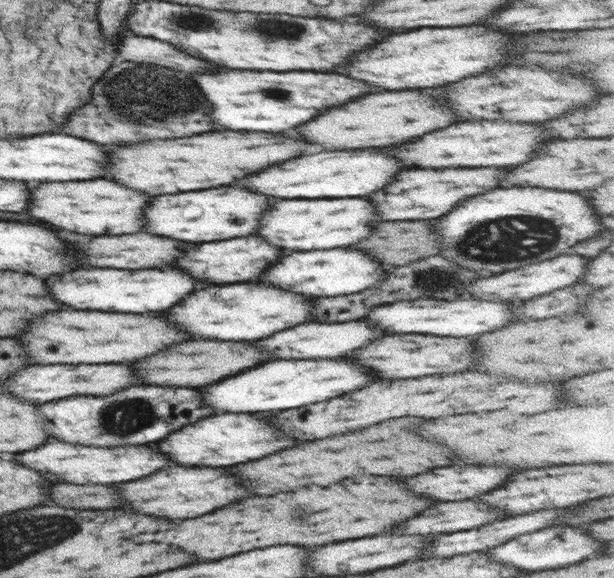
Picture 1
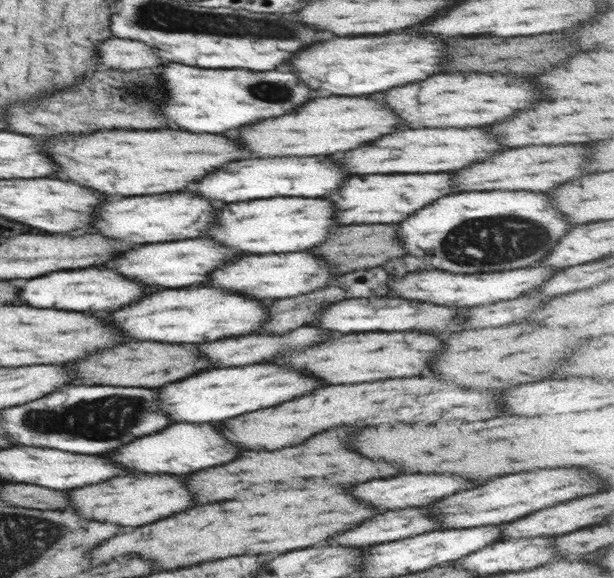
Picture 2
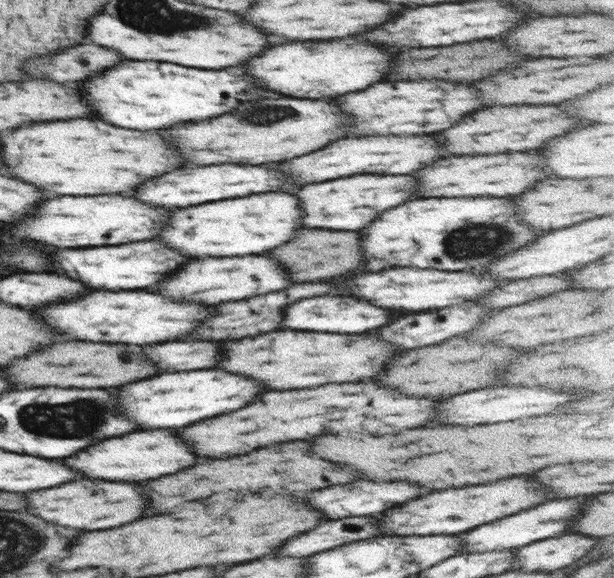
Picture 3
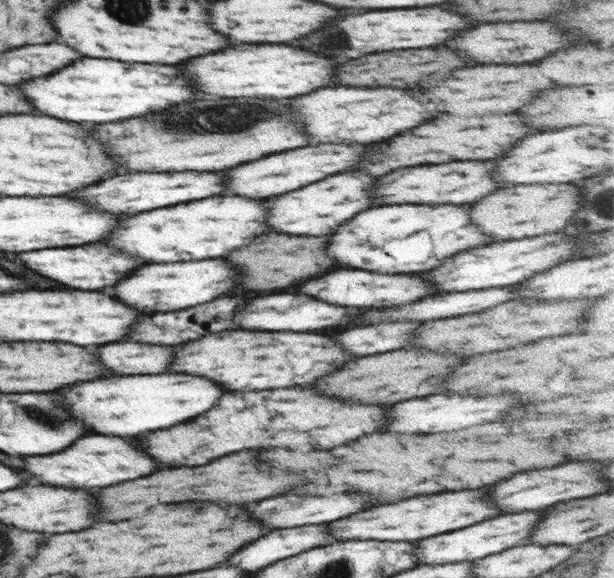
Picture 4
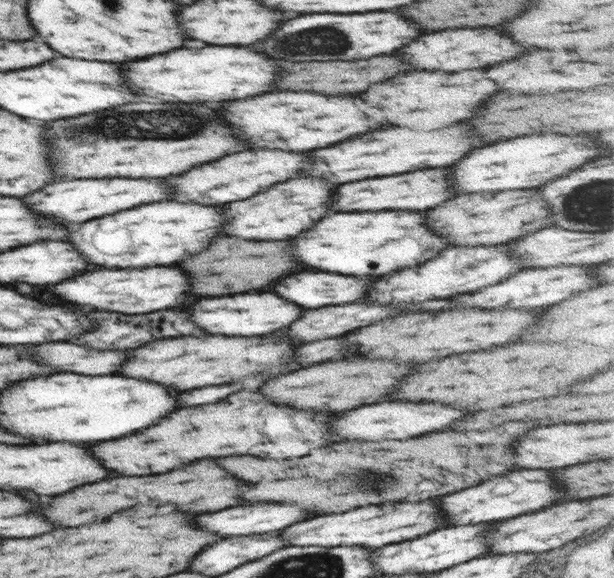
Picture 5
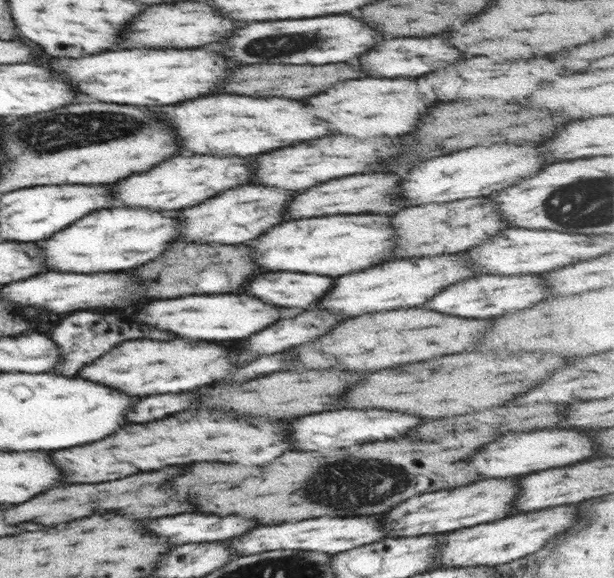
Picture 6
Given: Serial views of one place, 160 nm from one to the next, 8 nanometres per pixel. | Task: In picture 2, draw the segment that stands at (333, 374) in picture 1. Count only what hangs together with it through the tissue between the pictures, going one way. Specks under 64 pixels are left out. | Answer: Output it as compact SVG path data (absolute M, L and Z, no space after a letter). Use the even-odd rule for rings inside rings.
M250 364L240 368L214 368L160 386L158 400L162 410L174 422L222 422L238 414L270 408L296 396L304 396L316 388L320 386L314 378L310 380L310 376L304 376L292 368L282 368L276 364Z

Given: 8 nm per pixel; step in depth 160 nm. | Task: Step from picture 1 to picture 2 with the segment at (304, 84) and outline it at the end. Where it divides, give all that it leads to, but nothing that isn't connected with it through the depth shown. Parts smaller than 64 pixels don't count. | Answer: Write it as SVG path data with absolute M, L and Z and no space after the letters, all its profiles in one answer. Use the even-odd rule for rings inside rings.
M162 64L158 72L168 92L166 102L160 106L160 114L170 126L178 126L188 132L220 134L252 124L260 118L282 116L294 110L302 102L310 100L310 90L294 78L290 72L252 72L252 70L202 70L182 64Z

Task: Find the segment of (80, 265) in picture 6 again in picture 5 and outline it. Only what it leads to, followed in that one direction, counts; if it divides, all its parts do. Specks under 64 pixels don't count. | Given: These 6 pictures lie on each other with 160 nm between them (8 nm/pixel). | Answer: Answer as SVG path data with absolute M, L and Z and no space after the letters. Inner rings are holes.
M152 202L144 206L136 206L134 210L122 210L118 214L102 216L98 220L82 222L70 230L68 226L68 242L74 242L76 252L80 252L92 266L100 268L146 268L146 266L170 266L198 250L204 250L212 238L216 238L222 230L222 210L220 206L202 206L202 204L180 204L180 202Z

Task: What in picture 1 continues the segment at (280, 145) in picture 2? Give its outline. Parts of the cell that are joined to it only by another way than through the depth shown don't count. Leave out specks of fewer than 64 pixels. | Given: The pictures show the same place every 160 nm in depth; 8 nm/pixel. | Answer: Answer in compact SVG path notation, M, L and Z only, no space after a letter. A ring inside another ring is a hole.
M434 88L430 90L402 90L402 92L380 92L380 94L368 94L368 96L362 96L352 102L346 102L342 108L336 106L336 108L328 108L326 112L322 112L318 118L310 120L308 124L302 124L294 130L288 130L284 132L286 136L290 138L302 138L310 144L318 144L322 146L324 150L362 150L362 148L382 148L382 146L396 146L396 144L402 144L398 142L400 138L406 140L406 142L412 142L414 138L430 132L430 130L438 130L438 128L446 128L454 122L454 114L450 114L450 108L444 108L444 106L436 106L434 104Z

